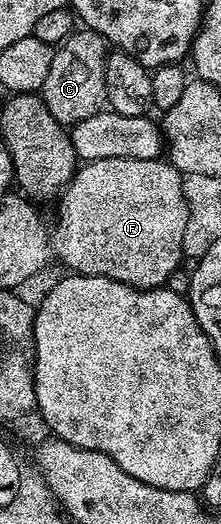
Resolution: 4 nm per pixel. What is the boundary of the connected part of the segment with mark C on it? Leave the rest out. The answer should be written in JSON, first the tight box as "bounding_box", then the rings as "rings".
{"bounding_box":[39,28,110,126],"rings":[[[86,28],[73,32],[66,41],[54,48],[51,71],[47,71],[47,79],[39,95],[47,103],[47,111],[51,111],[61,125],[75,126],[106,108],[105,59],[110,52],[105,38]]]}

